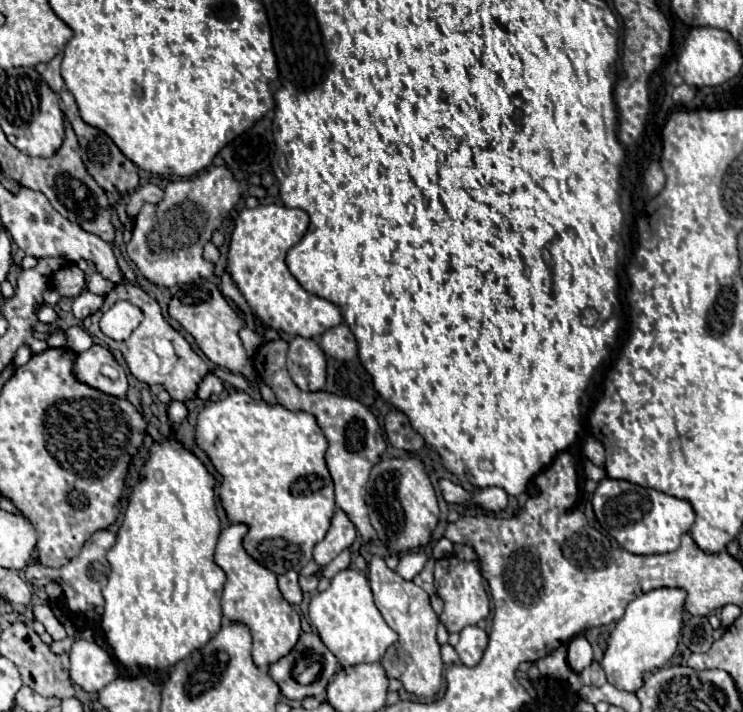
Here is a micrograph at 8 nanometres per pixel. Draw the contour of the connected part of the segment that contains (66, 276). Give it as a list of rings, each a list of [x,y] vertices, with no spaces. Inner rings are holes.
[[[72,264],[72,266],[64,266],[52,280],[52,288],[56,292],[60,292],[66,298],[74,298],[82,292],[84,288],[84,272]]]

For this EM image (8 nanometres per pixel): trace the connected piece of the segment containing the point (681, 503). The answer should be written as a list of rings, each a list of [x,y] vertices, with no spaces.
[[[602,480],[594,492],[592,506],[598,522],[608,530],[618,544],[632,554],[664,554],[680,546],[680,536],[694,524],[694,510],[688,500],[642,488],[626,480]]]

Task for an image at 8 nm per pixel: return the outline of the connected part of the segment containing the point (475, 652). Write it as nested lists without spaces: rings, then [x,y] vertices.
[[[466,626],[460,632],[460,640],[454,646],[462,664],[476,666],[484,654],[484,648],[488,644],[488,634],[478,626]]]

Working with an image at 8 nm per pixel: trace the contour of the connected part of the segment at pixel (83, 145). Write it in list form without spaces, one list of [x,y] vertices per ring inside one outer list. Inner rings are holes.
[[[62,90],[60,92],[60,100],[64,104],[64,114],[66,118],[70,120],[76,136],[78,136],[78,142],[80,142],[80,152],[82,152],[82,160],[88,168],[88,172],[94,176],[94,180],[106,190],[106,192],[132,192],[138,188],[138,168],[118,150],[118,146],[98,128],[86,124],[80,114],[78,114],[78,106],[76,106],[76,100],[74,96],[68,92],[68,90]]]

